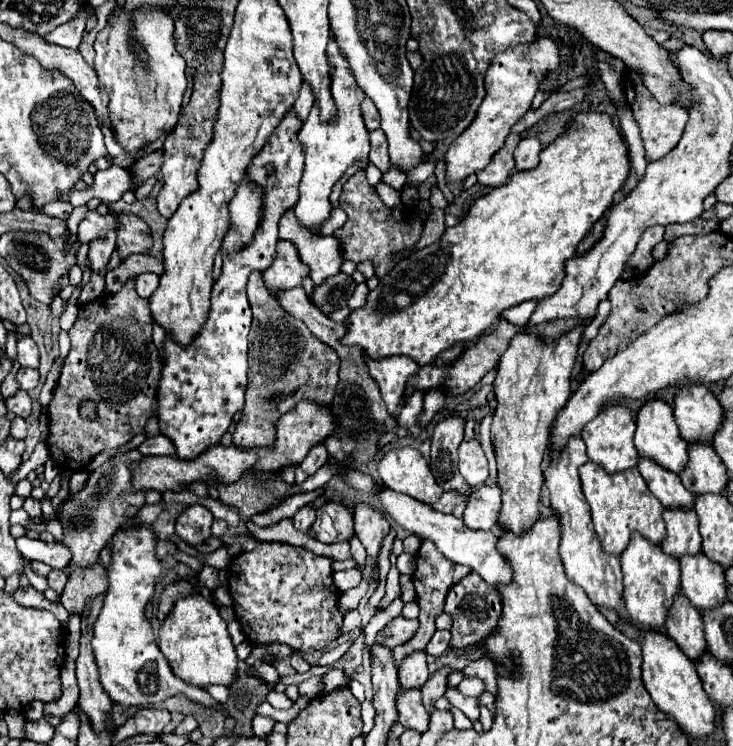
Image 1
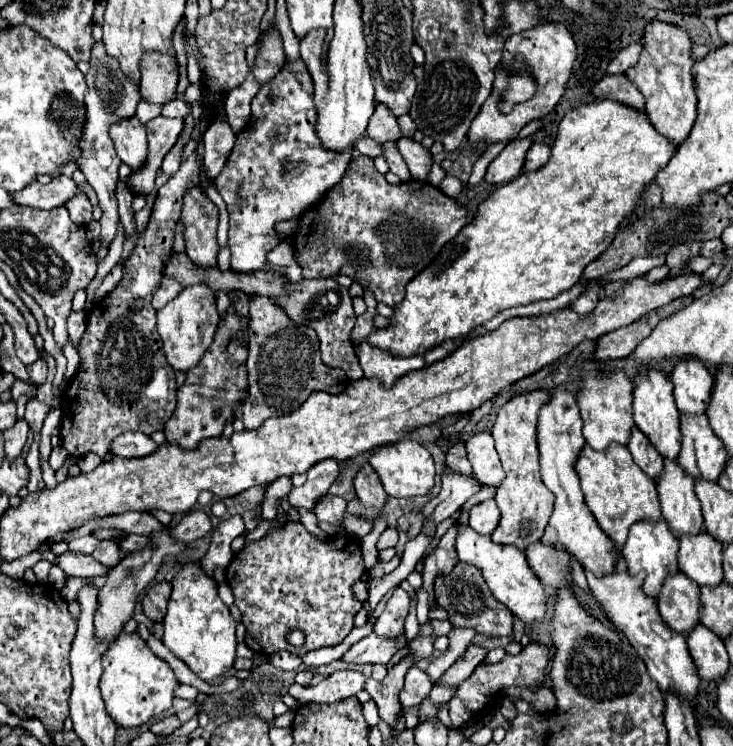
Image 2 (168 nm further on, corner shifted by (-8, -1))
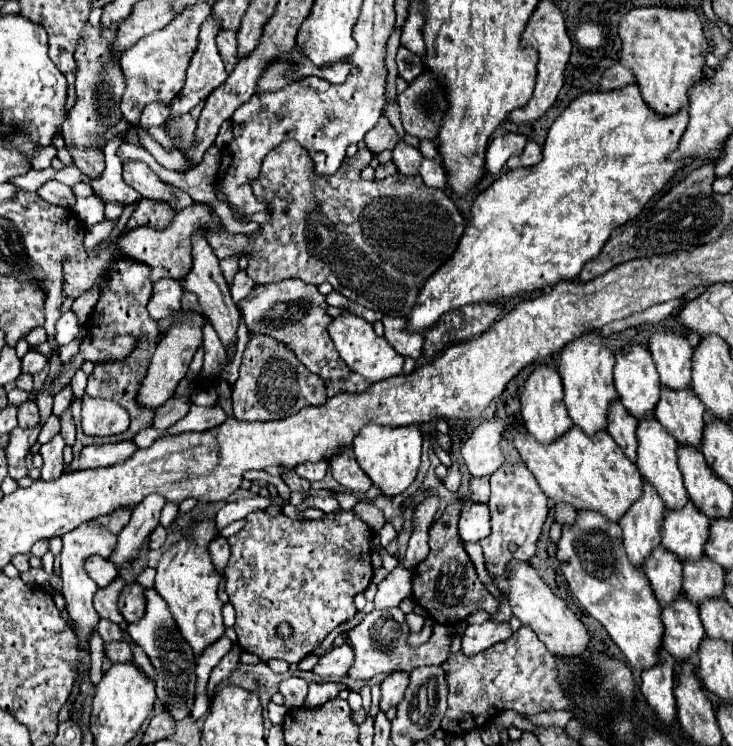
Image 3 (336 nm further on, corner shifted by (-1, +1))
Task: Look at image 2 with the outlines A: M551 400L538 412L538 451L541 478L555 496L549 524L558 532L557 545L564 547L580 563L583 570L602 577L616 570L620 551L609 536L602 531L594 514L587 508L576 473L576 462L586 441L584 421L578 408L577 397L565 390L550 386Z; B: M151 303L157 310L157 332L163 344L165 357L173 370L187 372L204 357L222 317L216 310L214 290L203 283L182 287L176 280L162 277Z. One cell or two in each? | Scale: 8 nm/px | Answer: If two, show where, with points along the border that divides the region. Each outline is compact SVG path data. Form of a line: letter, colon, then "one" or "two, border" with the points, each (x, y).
A: one
B: two, border (183, 287), (170, 299), (157, 311)

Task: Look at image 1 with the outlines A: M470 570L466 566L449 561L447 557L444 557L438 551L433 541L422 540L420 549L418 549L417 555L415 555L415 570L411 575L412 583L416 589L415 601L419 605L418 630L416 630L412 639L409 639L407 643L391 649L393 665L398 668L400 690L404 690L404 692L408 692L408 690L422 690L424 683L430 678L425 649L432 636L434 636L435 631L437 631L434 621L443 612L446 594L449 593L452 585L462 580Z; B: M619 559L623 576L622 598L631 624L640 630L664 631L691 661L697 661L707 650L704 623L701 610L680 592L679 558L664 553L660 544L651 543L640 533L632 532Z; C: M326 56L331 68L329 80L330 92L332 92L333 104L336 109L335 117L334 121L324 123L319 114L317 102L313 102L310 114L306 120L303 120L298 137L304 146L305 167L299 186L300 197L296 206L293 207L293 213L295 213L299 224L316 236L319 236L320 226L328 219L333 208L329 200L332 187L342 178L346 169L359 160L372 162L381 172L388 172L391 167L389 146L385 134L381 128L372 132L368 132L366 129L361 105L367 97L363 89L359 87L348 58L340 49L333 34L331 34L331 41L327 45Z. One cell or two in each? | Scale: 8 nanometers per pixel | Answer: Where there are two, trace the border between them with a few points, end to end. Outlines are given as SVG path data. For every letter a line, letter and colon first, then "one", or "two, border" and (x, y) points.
A: two, border (424, 652), (414, 652), (399, 665), (399, 668)
B: two, border (679, 592), (673, 596), (673, 600), (667, 609), (663, 623), (664, 630)
C: two, border (369, 132), (369, 146), (368, 160)

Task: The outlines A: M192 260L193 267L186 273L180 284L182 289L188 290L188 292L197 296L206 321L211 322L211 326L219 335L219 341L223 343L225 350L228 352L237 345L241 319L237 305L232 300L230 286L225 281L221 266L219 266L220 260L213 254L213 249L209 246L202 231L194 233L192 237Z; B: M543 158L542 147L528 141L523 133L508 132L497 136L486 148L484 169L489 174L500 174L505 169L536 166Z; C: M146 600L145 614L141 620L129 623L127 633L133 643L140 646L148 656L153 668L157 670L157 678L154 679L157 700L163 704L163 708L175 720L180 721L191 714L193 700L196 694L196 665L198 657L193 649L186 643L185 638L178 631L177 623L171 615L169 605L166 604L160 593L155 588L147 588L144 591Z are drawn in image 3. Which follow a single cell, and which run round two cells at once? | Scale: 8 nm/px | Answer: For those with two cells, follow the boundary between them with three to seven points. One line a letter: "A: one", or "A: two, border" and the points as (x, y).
A: one
B: two, border (528, 141), (519, 155), (513, 155), (504, 164), (505, 168)
C: one

